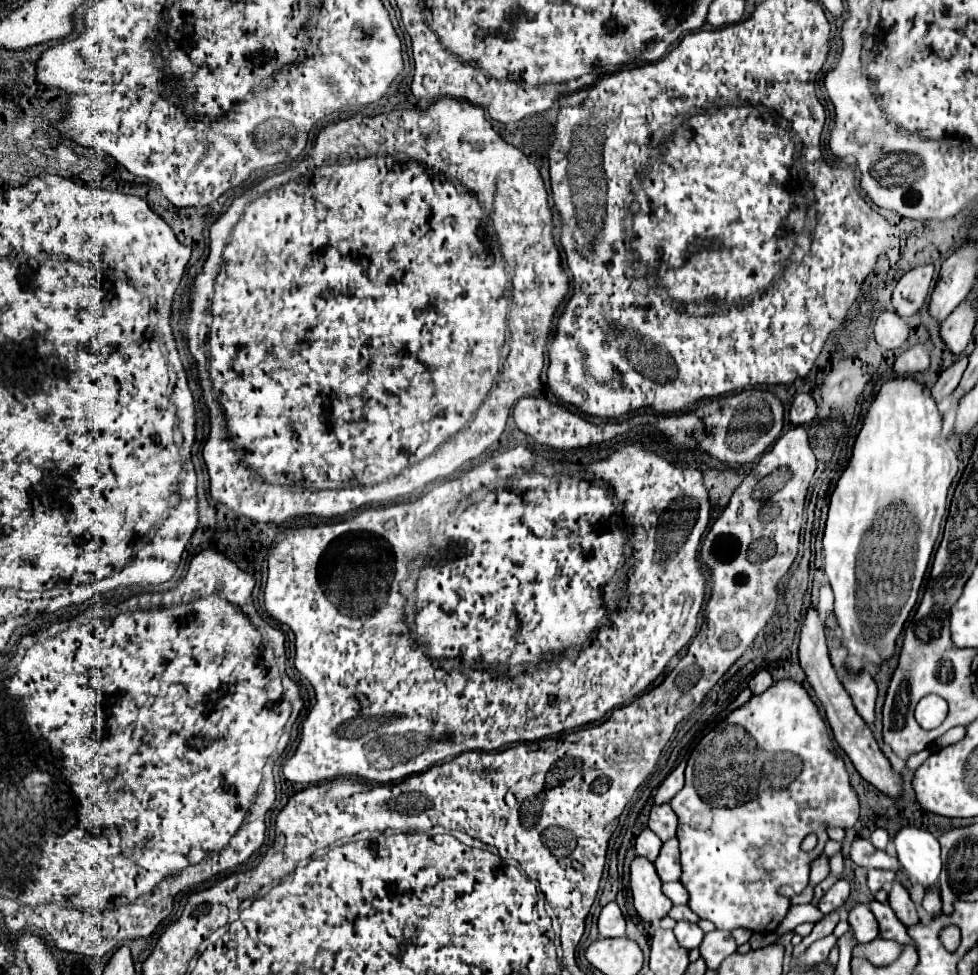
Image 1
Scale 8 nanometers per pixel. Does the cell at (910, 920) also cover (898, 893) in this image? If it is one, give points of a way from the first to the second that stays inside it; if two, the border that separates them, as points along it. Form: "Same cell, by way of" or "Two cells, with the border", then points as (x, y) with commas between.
Same cell, by way of (907, 920)

